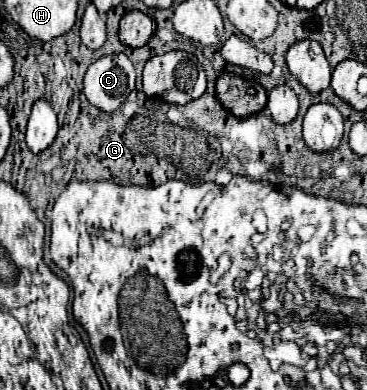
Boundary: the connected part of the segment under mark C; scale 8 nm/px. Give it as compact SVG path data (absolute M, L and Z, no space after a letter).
M125 53L105 55L89 65L83 93L101 111L115 111L135 89L135 69Z

